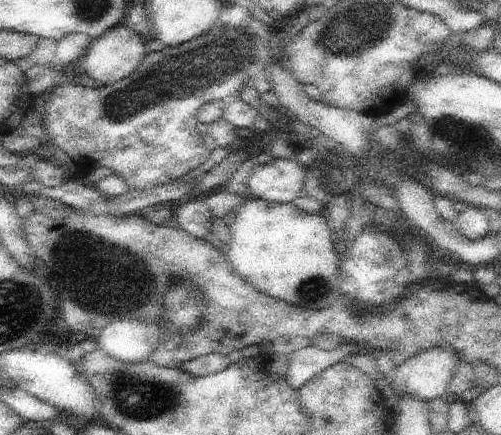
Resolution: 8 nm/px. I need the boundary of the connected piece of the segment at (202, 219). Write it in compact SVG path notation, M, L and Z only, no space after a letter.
M188 198L174 208L174 224L198 240L204 240L212 214L204 198Z

